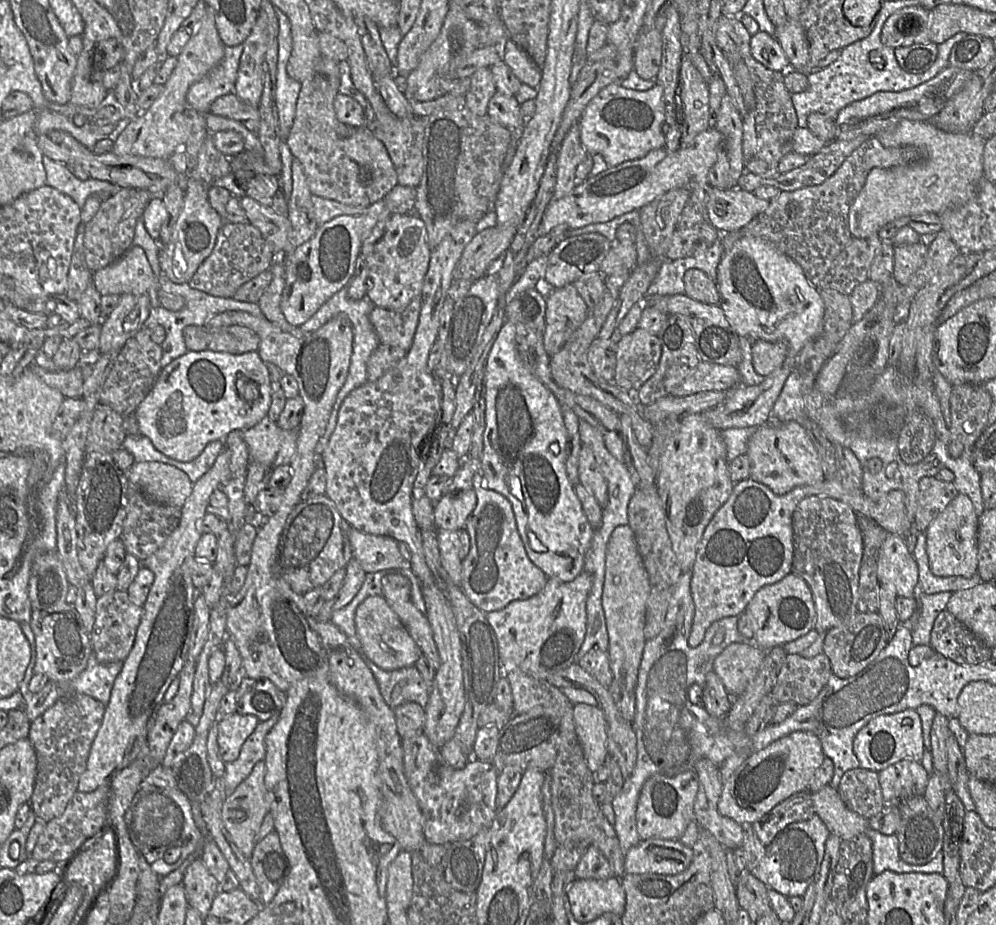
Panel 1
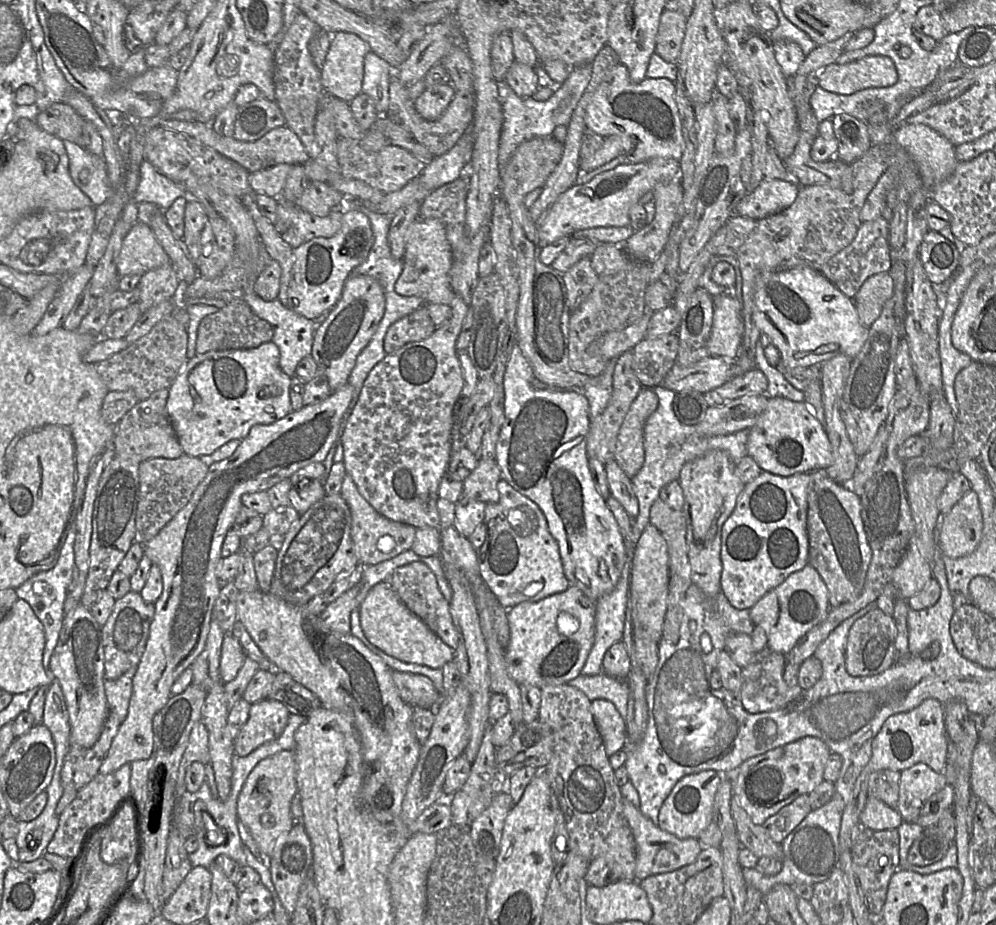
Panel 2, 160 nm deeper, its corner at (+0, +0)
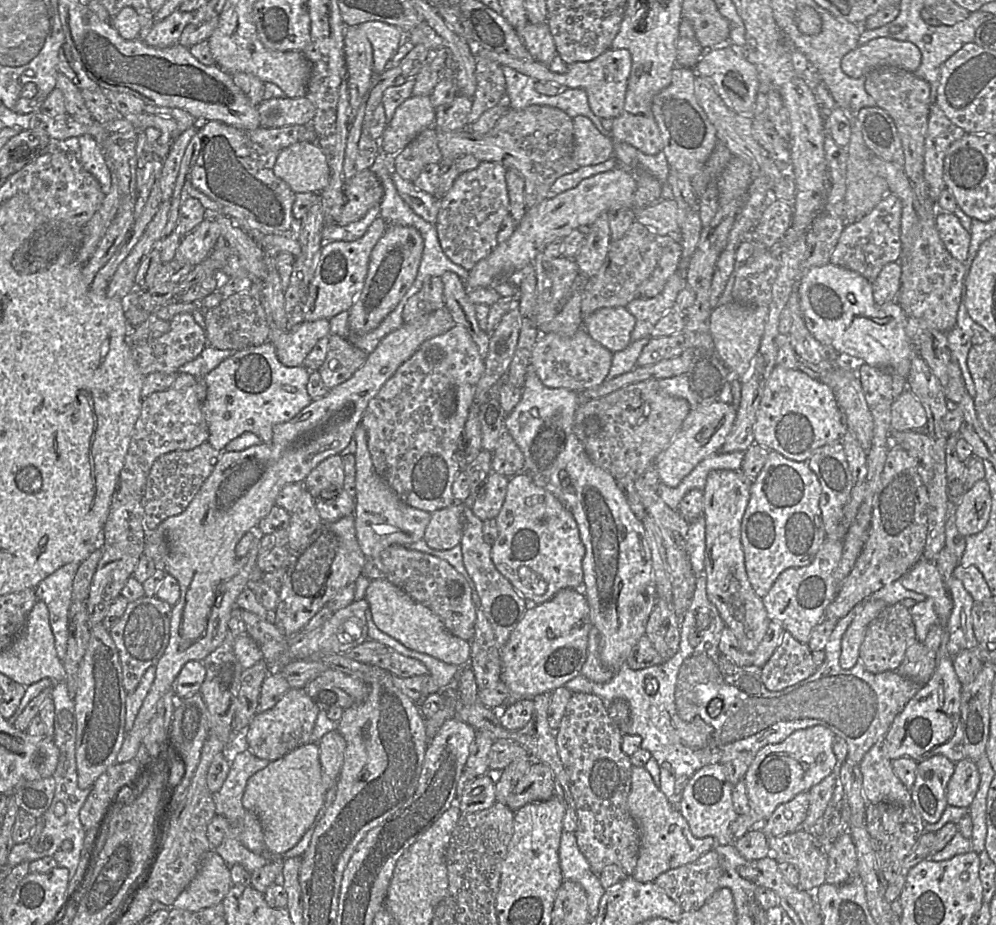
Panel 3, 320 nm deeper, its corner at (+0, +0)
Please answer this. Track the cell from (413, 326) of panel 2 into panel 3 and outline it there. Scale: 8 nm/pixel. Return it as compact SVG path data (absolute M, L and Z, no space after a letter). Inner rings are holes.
M442 277L426 280L421 289L407 300L402 311L403 323L416 322L444 307L443 287Z

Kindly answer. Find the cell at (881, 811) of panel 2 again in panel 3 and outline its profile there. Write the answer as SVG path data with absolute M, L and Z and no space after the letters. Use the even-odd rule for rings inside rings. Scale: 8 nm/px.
M882 740L873 745L860 763L863 793L868 804L912 805L910 790L895 775L892 761L882 751Z

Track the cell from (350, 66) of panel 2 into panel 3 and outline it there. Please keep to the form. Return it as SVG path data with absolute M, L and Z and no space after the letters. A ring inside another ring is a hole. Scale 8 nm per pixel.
M382 21L360 24L373 48L373 73L377 75L387 70L387 64L401 44L405 34L397 26Z

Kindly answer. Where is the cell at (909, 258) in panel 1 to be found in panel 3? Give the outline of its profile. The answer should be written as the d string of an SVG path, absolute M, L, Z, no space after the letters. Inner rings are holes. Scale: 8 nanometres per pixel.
M938 212L935 216L936 228L948 252L957 260L967 259L971 240L970 232L952 212Z

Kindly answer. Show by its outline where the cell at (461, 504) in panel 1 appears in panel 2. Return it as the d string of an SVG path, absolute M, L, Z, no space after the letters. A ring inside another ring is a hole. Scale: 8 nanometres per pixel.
M494 458L480 461L475 470L463 481L462 498L486 504L497 502L497 484L501 480L500 469Z

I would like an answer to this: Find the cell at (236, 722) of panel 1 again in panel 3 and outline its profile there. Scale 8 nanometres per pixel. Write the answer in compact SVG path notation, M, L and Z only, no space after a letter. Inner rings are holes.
M304 688L290 689L272 708L255 715L246 729L247 749L256 757L271 762L302 745L310 744L319 713L320 709Z

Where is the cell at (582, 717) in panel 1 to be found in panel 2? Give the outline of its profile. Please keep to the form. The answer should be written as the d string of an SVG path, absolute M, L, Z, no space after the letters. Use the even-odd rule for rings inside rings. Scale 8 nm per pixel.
M604 699L591 702L591 712L610 757L623 749L626 743L626 724L615 705Z

